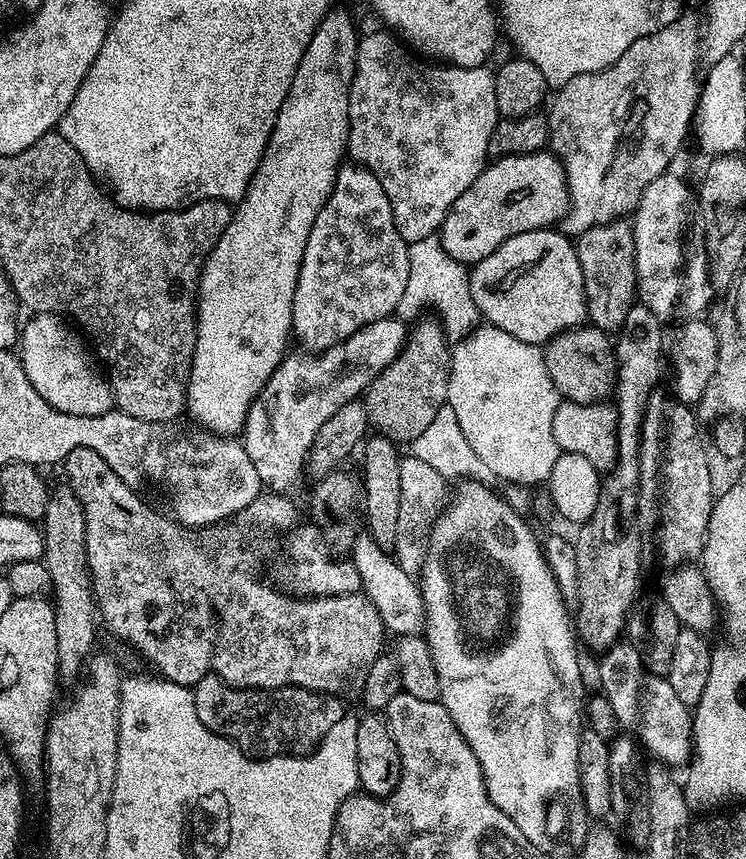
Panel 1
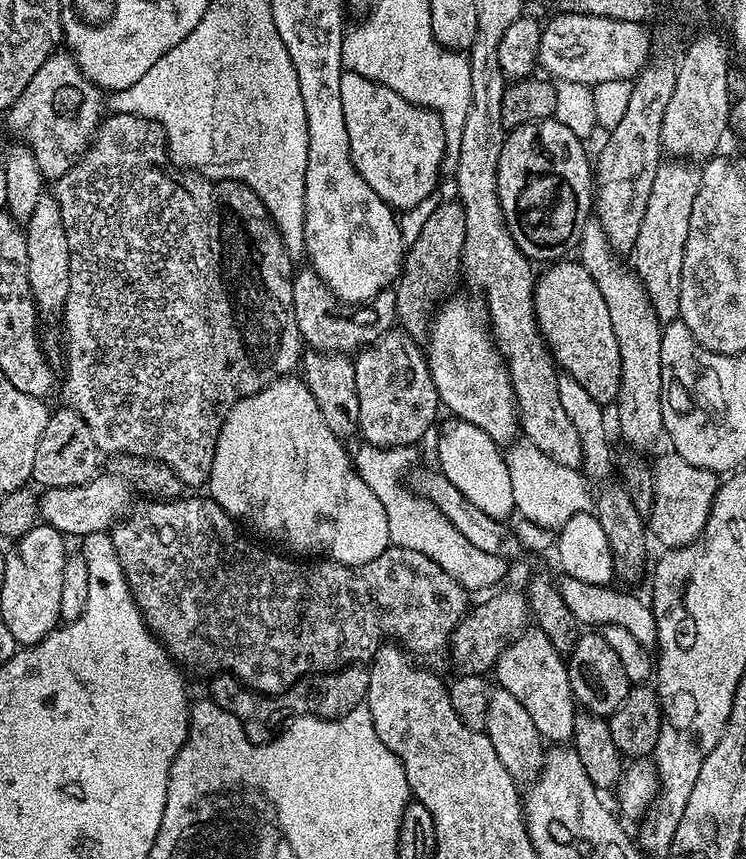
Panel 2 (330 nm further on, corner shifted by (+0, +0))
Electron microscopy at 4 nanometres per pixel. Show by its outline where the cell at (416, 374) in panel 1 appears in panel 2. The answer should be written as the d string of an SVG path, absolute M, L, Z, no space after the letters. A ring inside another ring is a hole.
M445 199L427 219L418 242L414 242L404 253L404 267L395 285L396 315L399 327L410 335L424 338L430 332L430 314L453 291L456 278L462 274L462 257L466 242L466 210L459 199Z

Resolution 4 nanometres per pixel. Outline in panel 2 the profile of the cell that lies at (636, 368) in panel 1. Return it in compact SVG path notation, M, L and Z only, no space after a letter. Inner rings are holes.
M680 158L661 163L658 174L654 174L654 186L650 186L650 202L646 202L646 214L642 217L642 230L638 230L638 242L630 253L631 259L636 259L636 276L644 283L650 306L654 306L654 314L658 314L661 325L680 319L682 254L686 254L690 210L694 210L694 198L698 198L699 189L700 168L695 163Z

